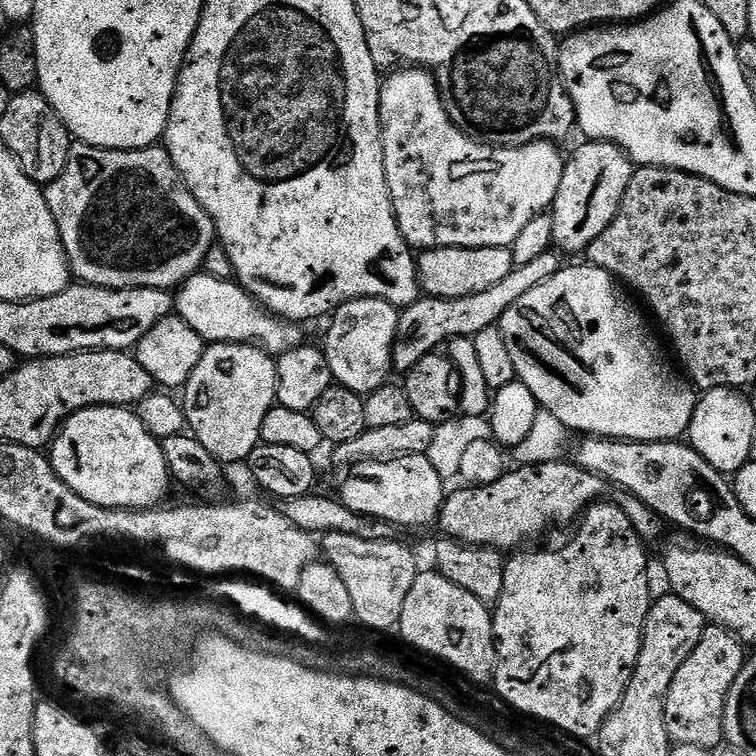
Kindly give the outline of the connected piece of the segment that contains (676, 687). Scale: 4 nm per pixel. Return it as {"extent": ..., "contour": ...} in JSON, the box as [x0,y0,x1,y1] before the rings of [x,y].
{"extent":[666,623,746,750],"contour":[[[709,623],[705,627],[698,646],[682,662],[678,674],[674,674],[674,682],[670,682],[670,690],[666,694],[666,734],[673,745],[698,746],[715,750],[724,739],[724,707],[730,694],[730,686],[734,686],[734,678],[742,670],[746,659],[745,645],[730,630]]]}

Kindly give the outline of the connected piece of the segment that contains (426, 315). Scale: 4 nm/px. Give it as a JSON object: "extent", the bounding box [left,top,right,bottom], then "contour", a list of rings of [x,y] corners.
{"extent":[393,251,562,374],"contour":[[[550,251],[534,258],[534,262],[529,262],[527,266],[513,267],[512,272],[506,274],[506,278],[502,278],[502,282],[490,286],[490,290],[482,290],[482,294],[449,300],[438,300],[435,296],[425,295],[409,304],[401,311],[398,334],[394,338],[393,369],[397,373],[400,371],[400,374],[406,374],[414,366],[418,366],[418,362],[422,362],[426,354],[437,351],[445,342],[467,336],[475,338],[482,330],[497,327],[502,314],[506,314],[506,310],[510,310],[510,306],[514,306],[518,298],[530,294],[534,286],[542,286],[542,282],[554,278],[554,274],[560,272],[562,261],[559,258],[561,259],[555,251]]]}

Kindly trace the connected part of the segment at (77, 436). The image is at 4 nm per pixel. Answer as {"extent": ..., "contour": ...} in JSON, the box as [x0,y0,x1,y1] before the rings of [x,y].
{"extent":[52,408,170,508],"contour":[[[83,408],[69,416],[52,437],[52,469],[74,494],[103,508],[155,508],[168,492],[170,473],[164,445],[150,435],[132,408]]]}

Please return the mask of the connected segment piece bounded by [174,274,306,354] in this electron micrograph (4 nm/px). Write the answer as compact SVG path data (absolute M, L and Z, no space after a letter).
M197 274L185 280L174 296L175 315L195 330L206 342L218 344L250 344L255 342L269 354L294 350L305 343L306 336L299 323L281 320L266 308L261 308L256 299L239 283L219 280L207 274Z

